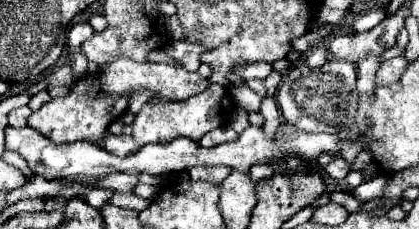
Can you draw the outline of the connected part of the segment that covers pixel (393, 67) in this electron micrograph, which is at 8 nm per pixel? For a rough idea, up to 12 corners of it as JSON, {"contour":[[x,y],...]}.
{"contour":[[403,56],[385,60],[377,70],[377,84],[397,88]]}

